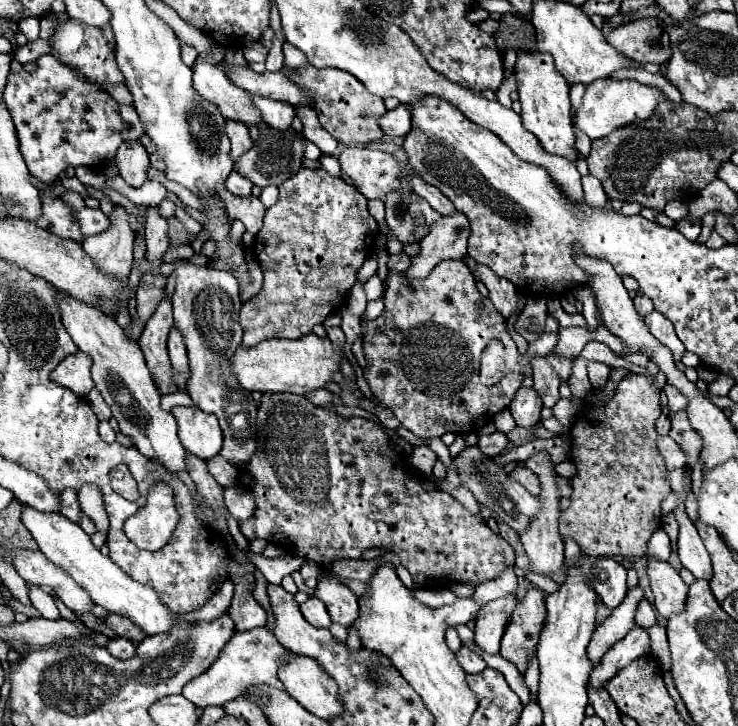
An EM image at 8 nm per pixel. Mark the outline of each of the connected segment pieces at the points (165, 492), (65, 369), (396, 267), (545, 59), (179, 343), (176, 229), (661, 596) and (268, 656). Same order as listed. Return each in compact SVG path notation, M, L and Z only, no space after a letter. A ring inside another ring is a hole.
M156 484L148 496L148 504L134 516L126 518L124 530L142 550L160 550L168 544L178 524L178 512L174 508L174 494L168 484Z
M84 352L68 356L58 364L50 378L60 386L70 388L78 396L86 396L94 388L94 382L90 378L90 356L86 356Z
M400 252L400 254L394 254L394 256L388 256L388 270L390 272L404 272L410 264L410 256Z
M518 52L514 76L518 82L518 100L522 104L522 124L540 140L546 152L564 156L568 160L576 160L578 154L574 150L574 128L572 128L572 106L568 98L568 84L562 76L558 76L554 68L554 60L544 52Z
M172 328L170 330L170 336L168 336L168 352L170 352L172 368L178 368L178 372L186 372L186 368L188 368L188 356L186 356L184 338L182 338L182 334L180 334L178 328Z
M172 216L172 218L168 218L168 238L170 238L170 244L178 244L180 246L180 244L192 244L198 236L188 234L184 230L182 222L176 216Z
M650 560L648 562L648 576L650 576L652 592L654 592L656 610L664 618L670 618L672 614L682 612L684 604L686 604L688 586L680 578L680 574L668 562Z
M264 626L254 628L250 632L236 632L230 642L222 648L218 660L212 664L210 670L206 670L202 676L190 680L186 688L182 690L182 696L188 698L194 706L206 708L206 706L222 706L234 698L238 698L248 686L252 684L268 684L272 688L284 688L278 680L276 672L284 660L292 656L290 650L282 648L282 644L276 640L276 636Z

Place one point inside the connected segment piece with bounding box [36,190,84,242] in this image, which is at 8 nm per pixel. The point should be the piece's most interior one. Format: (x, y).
(58, 217)

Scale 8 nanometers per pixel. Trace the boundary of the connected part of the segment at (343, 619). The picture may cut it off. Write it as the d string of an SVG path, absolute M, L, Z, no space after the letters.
M320 578L314 596L326 604L332 622L350 626L358 618L358 596L346 584L332 578Z

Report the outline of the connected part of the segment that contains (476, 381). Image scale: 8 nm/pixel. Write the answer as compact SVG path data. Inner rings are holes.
M462 260L440 262L424 280L406 280L402 274L388 274L384 304L386 304L384 312L374 320L374 326L382 328L382 340L378 340L378 356L366 356L368 372L364 376L370 384L374 398L382 400L382 404L394 412L394 416L400 420L404 428L408 428L420 438L442 436L448 430L476 432L486 422L490 422L496 412L508 408L516 390L522 384L520 360L524 356L520 356L518 348L514 346L506 330L506 320L498 314L494 304L478 292L476 280ZM490 340L512 342L512 344L503 345L506 348L506 366L508 366L506 376L502 378L502 382L498 380L498 384L494 386L484 386L478 376L480 370L478 362L482 350Z

